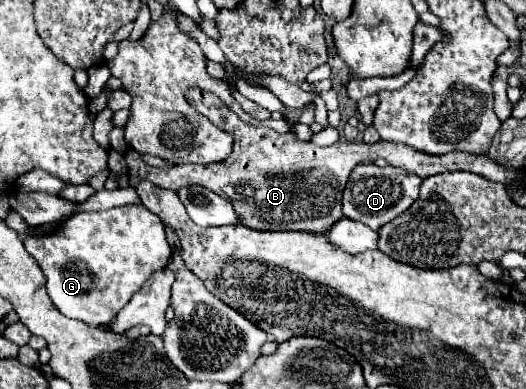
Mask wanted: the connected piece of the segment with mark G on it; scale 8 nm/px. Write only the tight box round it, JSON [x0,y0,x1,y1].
[24,205,172,327]

